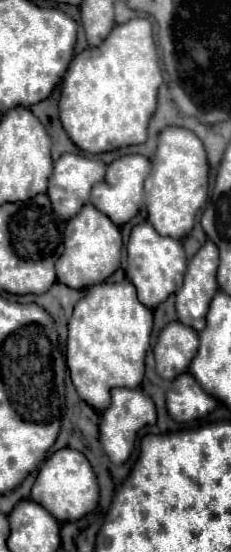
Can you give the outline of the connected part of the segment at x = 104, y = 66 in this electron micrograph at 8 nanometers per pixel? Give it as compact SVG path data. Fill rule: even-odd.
M133 18L115 26L101 46L85 48L73 58L61 84L61 124L69 138L91 154L143 144L161 82L153 26L147 18Z

